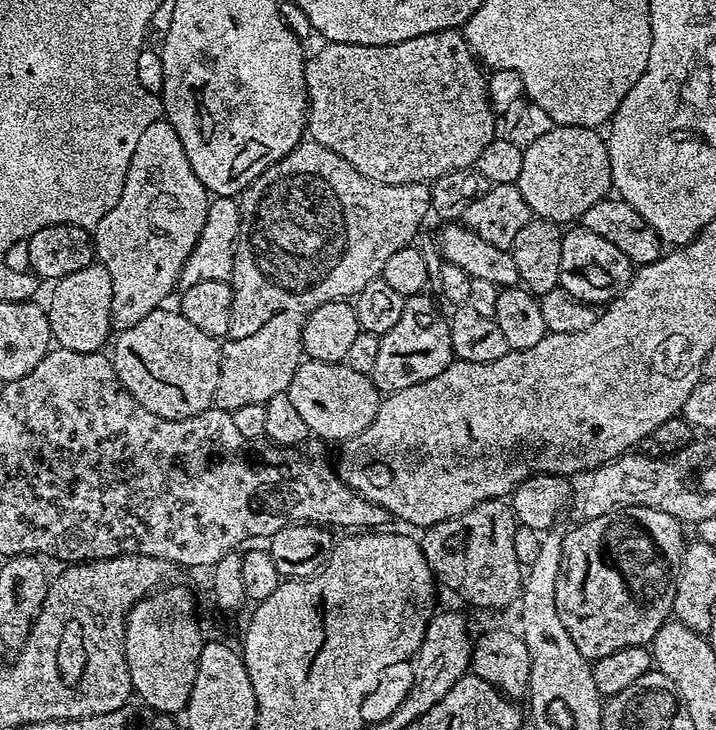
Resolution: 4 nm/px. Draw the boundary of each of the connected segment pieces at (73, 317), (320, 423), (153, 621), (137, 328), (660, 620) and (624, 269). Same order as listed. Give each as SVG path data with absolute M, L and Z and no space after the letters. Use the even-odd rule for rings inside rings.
M93 262L90 266L55 281L51 285L52 297L49 298L48 304L46 303L53 341L59 347L75 352L101 351L105 347L103 344L109 343L114 332L112 299L116 287L108 271L99 262ZM108 335L110 335L109 340Z
M307 358L301 359L298 370L294 370L294 378L290 382L287 394L290 402L294 402L294 407L298 409L298 415L306 421L309 433L324 442L356 439L358 434L362 434L362 430L366 430L366 426L370 426L370 422L374 422L382 399L382 393L376 388L371 376L358 374L358 370L350 370L350 366L343 362L331 364Z
M167 588L147 595L133 606L124 621L124 661L132 679L132 690L156 714L183 713L188 706L194 674L205 637L200 637L196 604L188 588Z
M155 308L142 322L134 322L115 337L110 359L122 386L150 414L181 420L213 407L220 373L220 344L217 337L202 334L179 310Z
M626 506L593 520L584 520L577 528L569 527L565 531L556 587L558 618L562 618L562 626L566 626L570 638L574 638L574 646L582 650L588 661L601 660L606 654L614 654L614 650L651 645L658 630L670 619L676 579L686 547L684 528L681 521L662 514L662 510Z
M572 226L562 238L562 262L560 263L560 288L573 300L584 305L606 306L632 281L634 266L618 246L606 242L606 238L586 230L583 226Z

